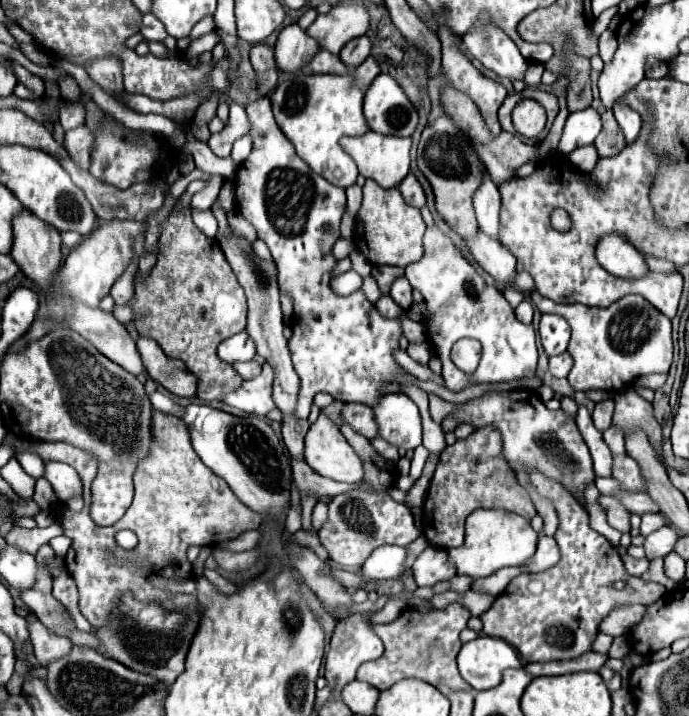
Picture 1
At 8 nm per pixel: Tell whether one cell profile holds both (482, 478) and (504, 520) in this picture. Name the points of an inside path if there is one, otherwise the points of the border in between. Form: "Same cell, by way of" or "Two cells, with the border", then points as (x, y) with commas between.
Two cells, with the border (447, 550), (461, 547), (467, 517), (477, 509), (506, 509), (530, 520)

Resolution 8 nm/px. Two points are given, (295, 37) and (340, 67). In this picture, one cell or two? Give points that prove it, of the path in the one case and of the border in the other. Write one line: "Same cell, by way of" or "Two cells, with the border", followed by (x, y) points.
Two cells, with the border (300, 72), (300, 70), (307, 63), (309, 63), (309, 61), (313, 59), (313, 57), (322, 48)

